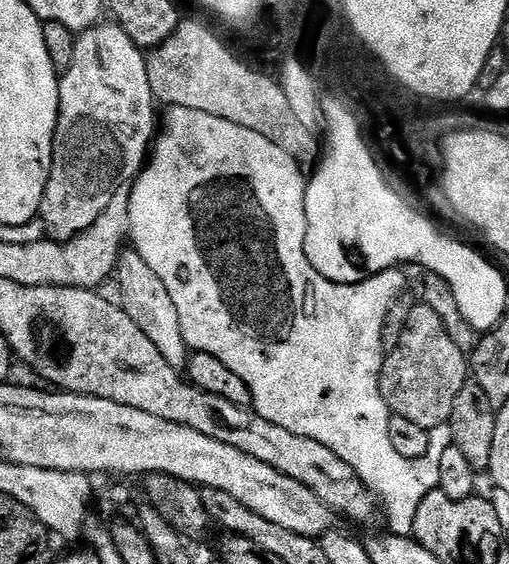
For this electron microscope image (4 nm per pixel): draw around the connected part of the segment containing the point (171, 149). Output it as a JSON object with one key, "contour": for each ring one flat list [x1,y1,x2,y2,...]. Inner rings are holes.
{"contour":[[171,106,163,114,162,129,164,134,159,134,154,145,154,152,150,160,145,164,141,174,131,186,132,198,130,199,130,234,131,248,166,283,166,291,170,291,170,299,174,299,174,307,178,307,178,315,182,323,182,335,188,344,189,350,214,355,218,363,226,363,246,387,250,387,252,396,251,408,256,410,262,419,270,419,270,423,278,423,278,427,286,427,294,435,302,435,310,439,318,439,322,447,330,447,334,455,346,459,350,467,366,483,366,487,381,502,388,504,388,517,392,521,404,521,404,529,411,531,414,527,414,515,418,515,418,507,422,499,432,492,440,484,438,471,429,467,428,457,419,457,416,461,402,459,398,451,390,447,390,423,388,422,390,410,388,404,382,399,380,390,380,368,384,365,386,351,382,347,382,327,386,319,386,311,396,301,401,300,404,284,408,277,403,268,384,269,380,273,368,276,365,281,359,281,356,285,339,285,330,279,326,279,310,263,310,259,304,250,306,243,306,231,308,220,306,219,306,173,300,162,293,159,289,153,282,151,266,135,258,135,258,131,250,131,246,127,238,127,238,123,230,123,226,119,218,119,214,115,206,115,206,111,190,111,190,107]]}

